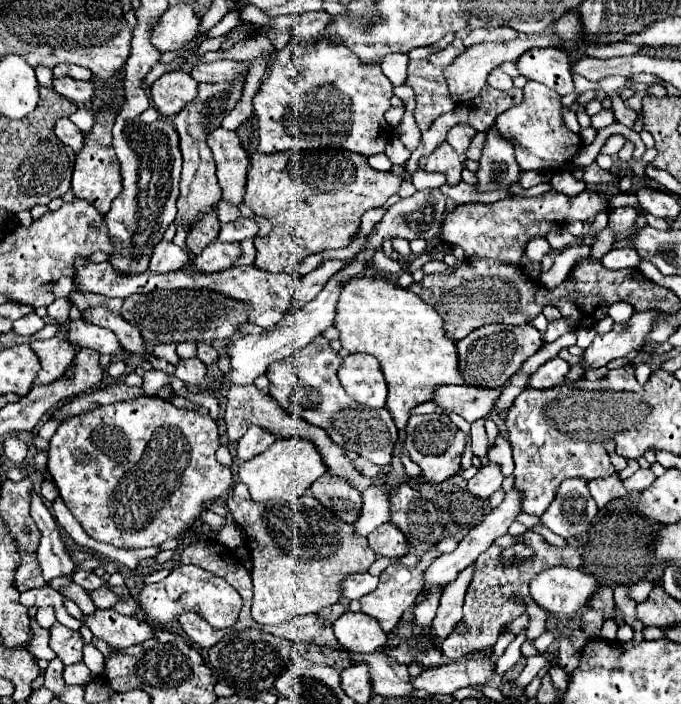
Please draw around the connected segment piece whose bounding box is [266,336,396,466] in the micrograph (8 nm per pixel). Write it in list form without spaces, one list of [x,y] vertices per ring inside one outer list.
[[[318,336],[306,348],[296,350],[288,358],[268,366],[268,392],[292,416],[304,418],[306,422],[324,428],[338,446],[350,452],[358,452],[362,458],[378,466],[386,466],[396,444],[396,426],[392,426],[392,416],[386,408],[376,410],[352,402],[336,376],[340,364],[342,356],[330,348],[330,342],[324,336]]]

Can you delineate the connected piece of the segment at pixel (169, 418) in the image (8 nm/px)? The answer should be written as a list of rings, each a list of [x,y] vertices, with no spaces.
[[[142,396],[142,398],[132,398],[132,400],[122,400],[122,402],[98,406],[96,410],[90,410],[86,414],[66,418],[60,424],[54,438],[50,440],[48,470],[50,470],[54,482],[60,490],[60,496],[64,498],[64,502],[68,506],[68,510],[82,524],[82,528],[86,530],[88,536],[92,536],[98,542],[112,544],[116,548],[148,548],[148,546],[160,546],[162,542],[166,542],[170,538],[178,538],[180,532],[190,528],[200,518],[200,514],[206,512],[206,502],[216,502],[224,494],[228,496],[230,488],[234,486],[234,478],[232,478],[230,466],[222,466],[214,456],[218,446],[220,446],[220,434],[218,434],[218,426],[216,426],[212,416],[200,416],[198,412],[192,412],[192,410],[178,410],[168,400]]]

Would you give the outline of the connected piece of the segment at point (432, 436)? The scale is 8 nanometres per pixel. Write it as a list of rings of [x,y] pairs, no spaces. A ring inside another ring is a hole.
[[[432,412],[432,414],[416,414],[412,422],[408,422],[408,438],[406,438],[406,454],[412,462],[416,462],[428,484],[440,484],[450,476],[460,472],[460,456],[468,446],[468,436],[452,424],[446,414]]]

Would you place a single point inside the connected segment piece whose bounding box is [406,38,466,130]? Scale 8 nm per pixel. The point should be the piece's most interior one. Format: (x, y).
(426, 77)

